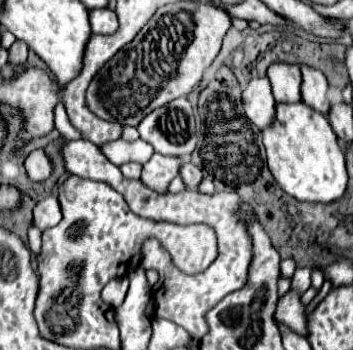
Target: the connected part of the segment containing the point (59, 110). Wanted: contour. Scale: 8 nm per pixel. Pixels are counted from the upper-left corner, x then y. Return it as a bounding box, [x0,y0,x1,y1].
[54,100,82,140]

